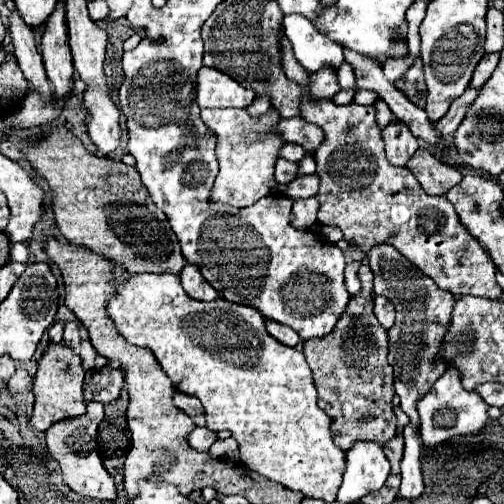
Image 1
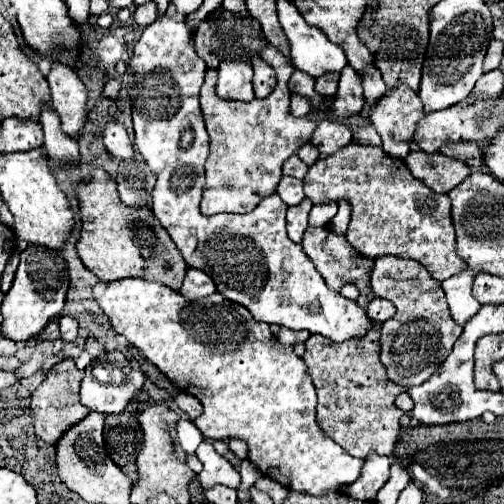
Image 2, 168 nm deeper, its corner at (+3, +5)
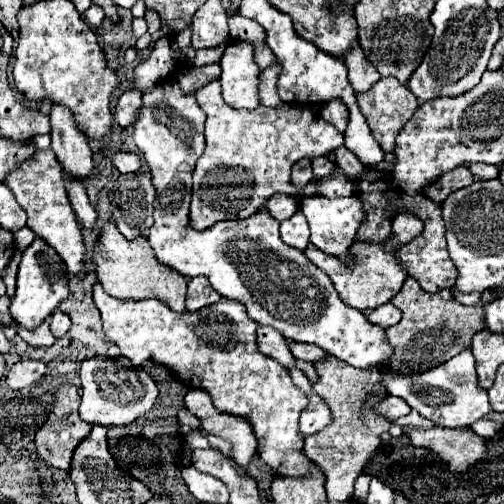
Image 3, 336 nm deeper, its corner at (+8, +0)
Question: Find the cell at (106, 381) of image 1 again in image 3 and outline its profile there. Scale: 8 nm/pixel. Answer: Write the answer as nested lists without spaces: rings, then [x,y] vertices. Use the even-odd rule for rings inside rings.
[[[94,356],[82,362],[80,368],[82,380],[82,402],[80,402],[80,418],[90,424],[100,426],[126,426],[136,418],[142,418],[156,402],[158,388],[154,380],[142,370],[128,362],[128,358],[108,358]]]

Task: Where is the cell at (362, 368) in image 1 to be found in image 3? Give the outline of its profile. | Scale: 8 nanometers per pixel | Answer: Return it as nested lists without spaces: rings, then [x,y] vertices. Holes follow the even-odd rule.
[[[326,354],[324,360],[318,360],[312,364],[318,374],[318,380],[312,382],[312,392],[316,392],[326,402],[326,406],[332,412],[332,422],[324,426],[320,432],[308,436],[304,452],[312,462],[316,462],[324,470],[328,500],[332,502],[350,500],[354,494],[354,480],[370,462],[370,458],[376,454],[376,450],[380,448],[382,444],[380,436],[384,432],[390,432],[390,428],[396,424],[404,428],[412,424],[414,427],[424,429],[430,429],[435,424],[425,418],[420,418],[418,412],[412,412],[404,418],[390,420],[390,422],[388,418],[382,418],[380,414],[376,414],[374,406],[380,404],[388,396],[378,368],[358,370],[350,364],[344,364],[332,354]]]

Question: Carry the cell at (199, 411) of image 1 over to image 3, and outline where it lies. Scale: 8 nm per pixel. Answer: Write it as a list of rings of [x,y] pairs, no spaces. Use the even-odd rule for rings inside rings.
[[[182,408],[180,412],[178,412],[178,420],[180,420],[180,424],[182,426],[188,426],[188,428],[200,428],[200,418],[196,418],[188,408]]]

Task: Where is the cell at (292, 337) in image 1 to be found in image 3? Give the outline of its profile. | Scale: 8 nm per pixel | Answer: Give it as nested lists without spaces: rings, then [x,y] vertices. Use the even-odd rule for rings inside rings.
[[[290,342],[290,352],[294,354],[294,358],[302,358],[302,360],[308,360],[308,362],[314,362],[314,360],[322,360],[326,354],[322,348],[318,348],[316,344],[300,344],[300,342]]]

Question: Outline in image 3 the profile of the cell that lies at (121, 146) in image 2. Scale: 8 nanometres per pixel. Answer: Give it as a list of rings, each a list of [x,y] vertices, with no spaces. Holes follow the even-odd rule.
[[[118,150],[114,156],[112,156],[112,164],[114,168],[118,168],[122,174],[130,174],[130,172],[138,172],[140,170],[140,156],[134,154],[134,152],[124,152],[124,150]]]

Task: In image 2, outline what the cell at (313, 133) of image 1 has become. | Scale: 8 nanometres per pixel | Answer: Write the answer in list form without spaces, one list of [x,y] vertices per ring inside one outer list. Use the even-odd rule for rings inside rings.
[[[329,119],[317,121],[317,129],[311,139],[311,143],[321,151],[321,157],[335,153],[343,145],[349,145],[349,141],[353,141],[351,131],[343,123],[335,123]]]

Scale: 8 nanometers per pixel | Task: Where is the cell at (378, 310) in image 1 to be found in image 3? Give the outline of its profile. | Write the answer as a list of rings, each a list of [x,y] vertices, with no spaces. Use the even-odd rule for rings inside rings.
[[[390,302],[374,308],[374,310],[368,314],[368,320],[372,320],[372,322],[374,322],[376,326],[380,326],[380,328],[388,328],[388,326],[400,322],[400,318],[402,318],[402,312],[400,312],[394,304],[390,304]]]

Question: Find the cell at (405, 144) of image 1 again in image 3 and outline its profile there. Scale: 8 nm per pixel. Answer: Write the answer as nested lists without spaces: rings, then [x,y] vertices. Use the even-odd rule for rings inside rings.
[[[380,78],[372,90],[358,94],[358,104],[370,124],[374,140],[380,144],[384,152],[394,152],[400,130],[404,128],[404,124],[412,118],[412,114],[418,108],[414,94],[408,90],[408,86],[402,86],[400,82],[396,82],[396,78]]]

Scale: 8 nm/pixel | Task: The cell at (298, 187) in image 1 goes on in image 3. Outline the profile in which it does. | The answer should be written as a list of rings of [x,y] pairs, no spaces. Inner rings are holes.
[[[274,194],[266,202],[266,208],[274,214],[276,220],[286,220],[298,210],[298,202],[292,196],[288,196],[288,194]]]

